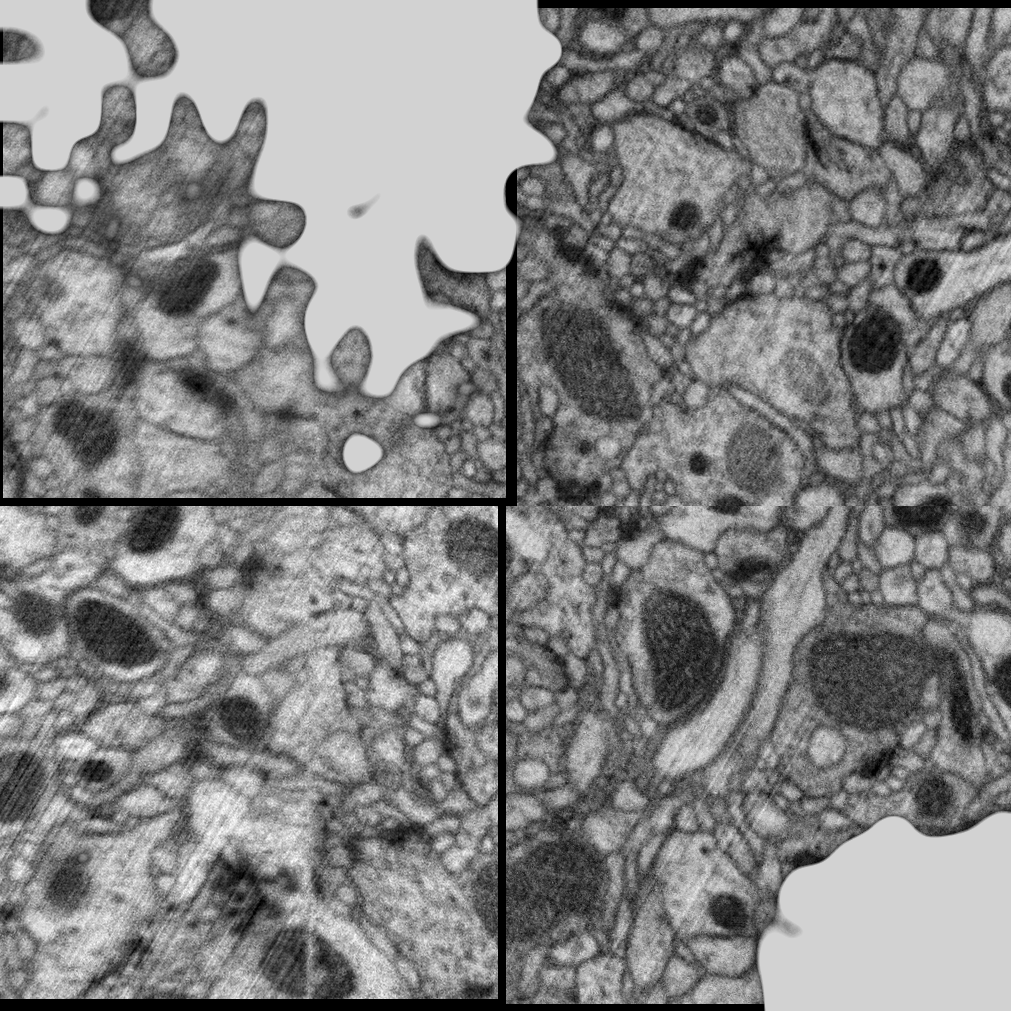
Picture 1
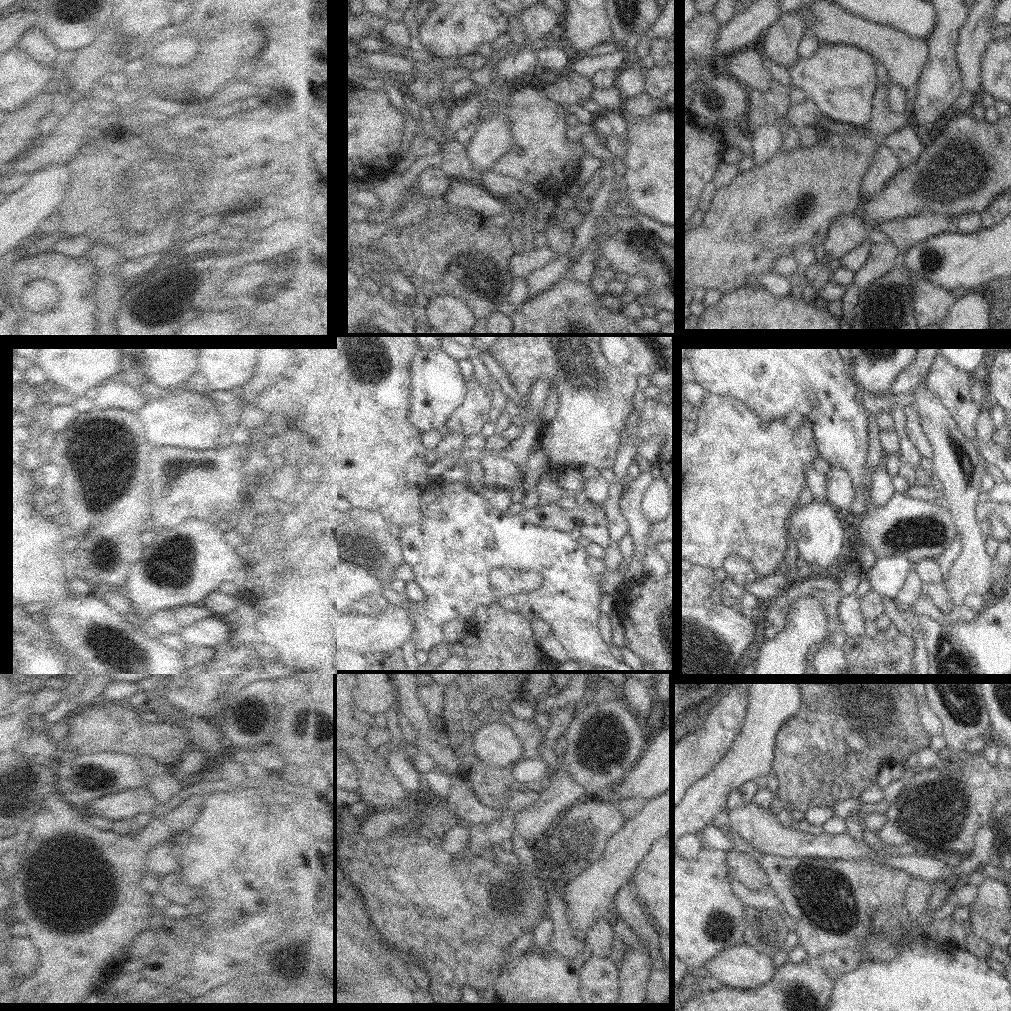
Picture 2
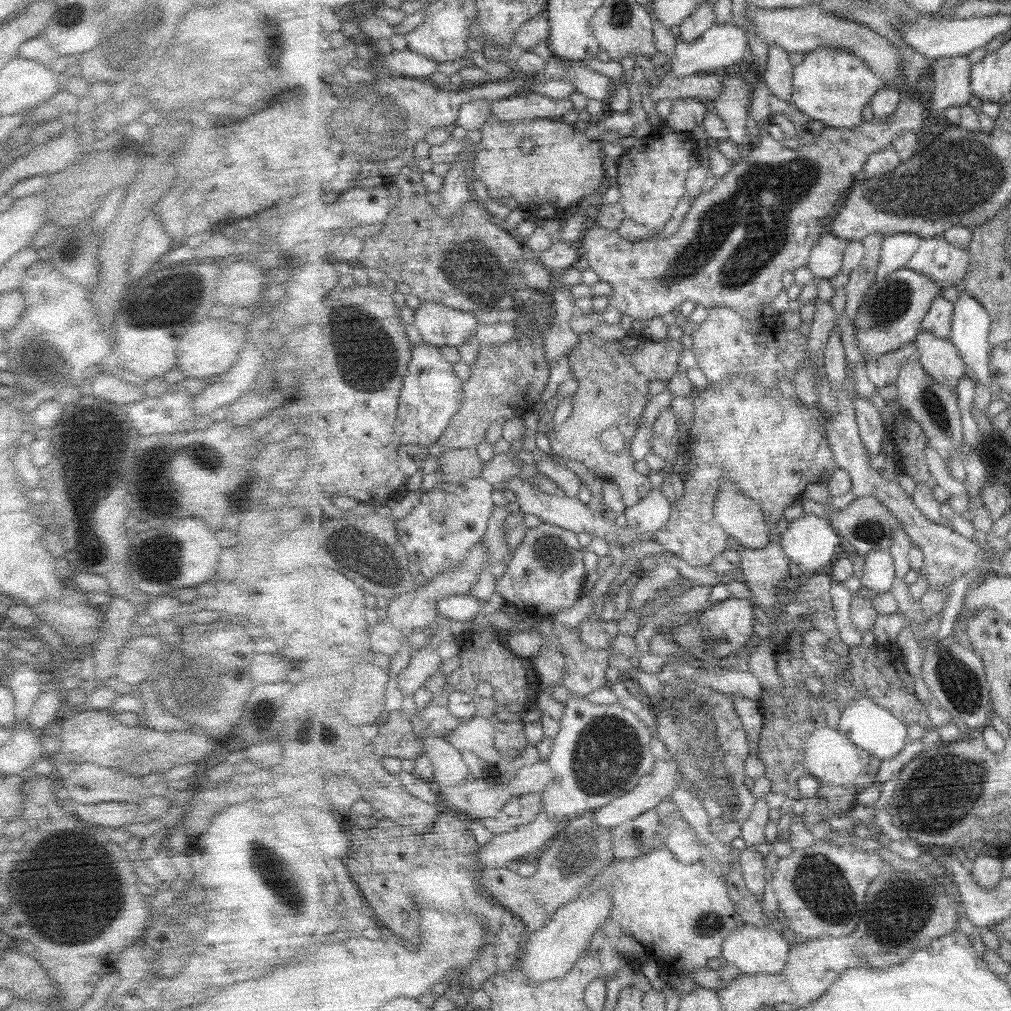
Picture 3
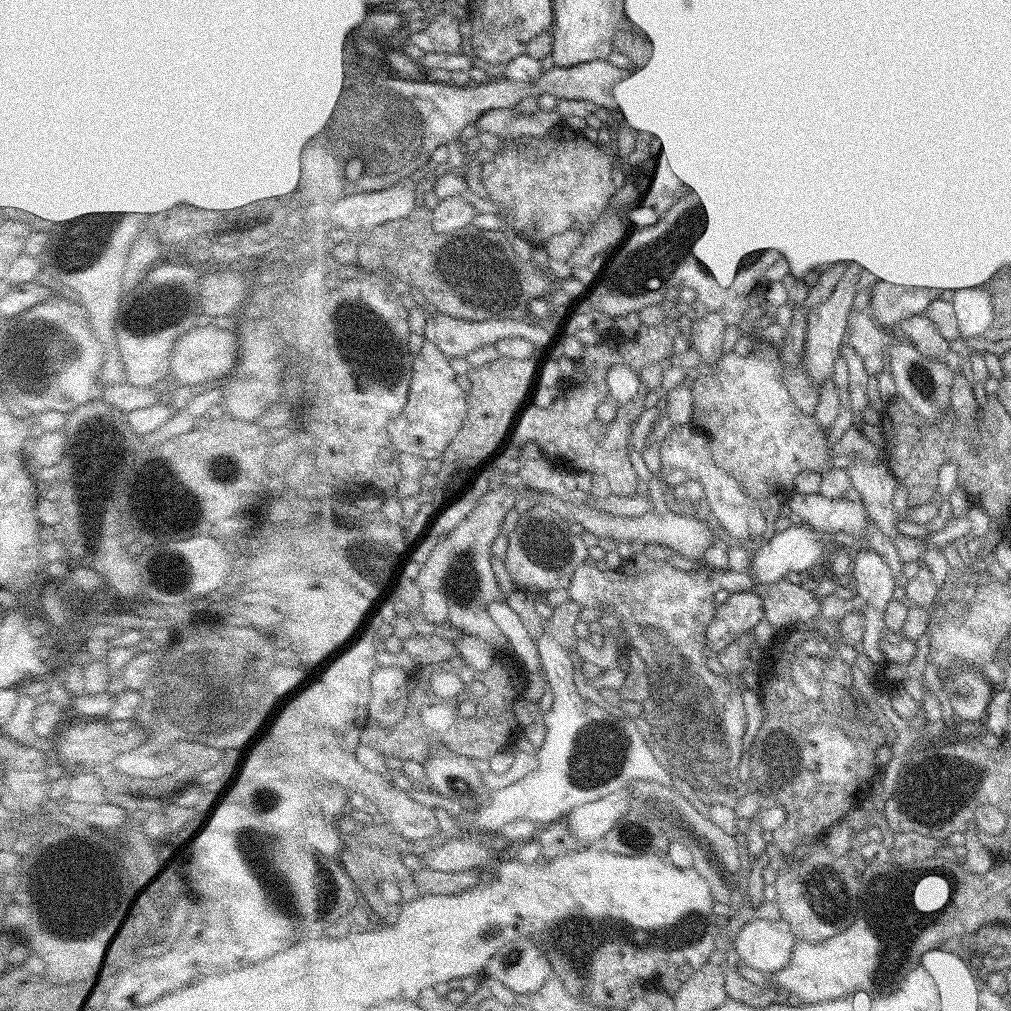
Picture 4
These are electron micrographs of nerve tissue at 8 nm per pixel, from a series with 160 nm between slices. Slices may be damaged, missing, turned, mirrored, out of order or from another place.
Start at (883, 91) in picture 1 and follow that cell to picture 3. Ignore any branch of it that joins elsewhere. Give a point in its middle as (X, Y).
(761, 220)

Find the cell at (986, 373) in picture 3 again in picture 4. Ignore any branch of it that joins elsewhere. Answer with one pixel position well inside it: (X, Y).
(974, 308)

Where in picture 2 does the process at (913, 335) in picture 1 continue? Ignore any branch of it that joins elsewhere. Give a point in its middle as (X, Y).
(932, 303)

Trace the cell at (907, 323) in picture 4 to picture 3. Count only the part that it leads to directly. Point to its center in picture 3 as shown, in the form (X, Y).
(939, 356)

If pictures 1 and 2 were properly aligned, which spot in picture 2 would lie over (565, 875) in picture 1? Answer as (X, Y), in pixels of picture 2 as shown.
(560, 874)

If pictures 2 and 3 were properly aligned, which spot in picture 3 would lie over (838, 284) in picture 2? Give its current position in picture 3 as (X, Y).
(828, 293)

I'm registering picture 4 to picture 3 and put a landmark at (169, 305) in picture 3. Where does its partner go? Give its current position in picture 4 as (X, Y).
(173, 307)

